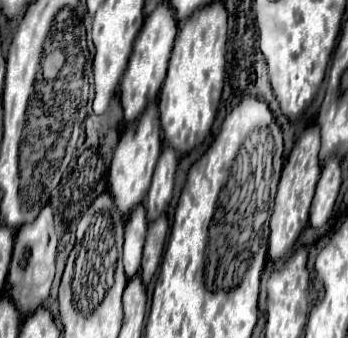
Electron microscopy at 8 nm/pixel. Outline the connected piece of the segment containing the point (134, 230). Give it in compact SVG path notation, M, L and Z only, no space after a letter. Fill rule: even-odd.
M138 205L138 209L134 209L134 213L130 215L126 229L124 229L124 269L126 269L128 279L138 275L138 271L140 271L146 229L148 229L146 209L144 209L144 205Z

